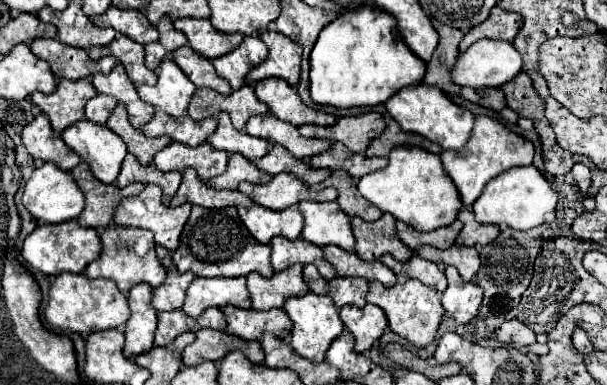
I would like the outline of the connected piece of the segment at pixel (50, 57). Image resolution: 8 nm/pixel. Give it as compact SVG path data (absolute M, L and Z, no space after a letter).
M34 39L30 45L30 51L46 61L58 79L84 79L96 71L110 73L116 65L114 57L102 57L98 61L92 61L84 49L70 47L60 43L58 39Z

